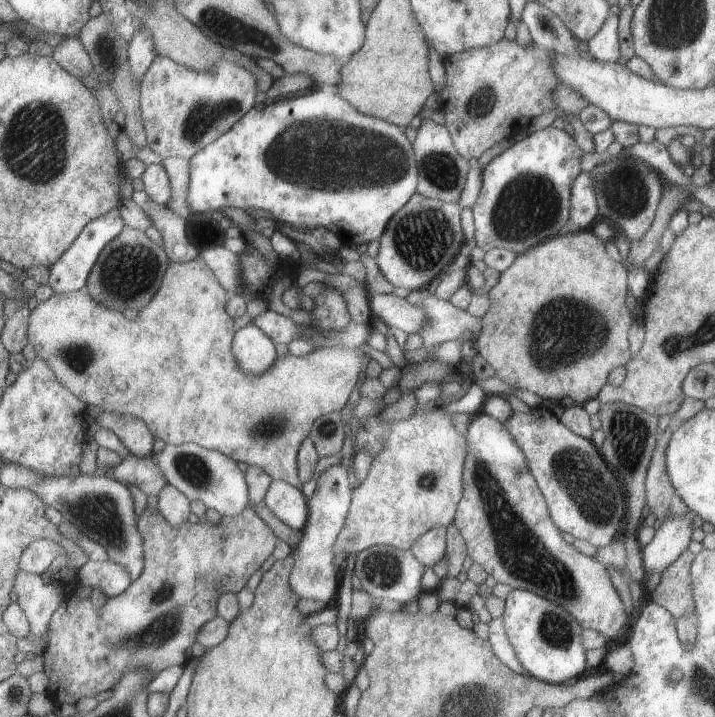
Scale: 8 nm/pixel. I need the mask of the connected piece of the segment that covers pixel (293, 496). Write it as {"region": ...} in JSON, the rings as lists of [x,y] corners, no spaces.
{"region":[[[273,480],[266,492],[264,502],[268,508],[288,526],[303,531],[308,524],[308,498],[298,488],[284,480]]]}

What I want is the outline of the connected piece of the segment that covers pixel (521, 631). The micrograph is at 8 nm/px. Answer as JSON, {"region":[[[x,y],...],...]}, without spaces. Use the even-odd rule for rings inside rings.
{"region":[[[511,589],[501,617],[518,660],[533,677],[547,683],[563,684],[589,669],[587,650],[582,644],[583,628],[563,606],[527,590]]]}

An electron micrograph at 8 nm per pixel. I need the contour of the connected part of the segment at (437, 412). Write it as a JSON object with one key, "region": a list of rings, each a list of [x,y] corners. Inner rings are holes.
{"region":[[[442,405],[431,410],[415,408],[413,416],[399,421],[391,421],[387,430],[386,446],[372,461],[366,480],[353,489],[350,510],[346,522],[332,546],[334,554],[353,553],[374,545],[392,546],[410,551],[412,544],[435,526],[447,527],[454,522],[458,502],[462,500],[464,458],[466,458],[466,436],[454,428],[452,417],[444,412]]]}

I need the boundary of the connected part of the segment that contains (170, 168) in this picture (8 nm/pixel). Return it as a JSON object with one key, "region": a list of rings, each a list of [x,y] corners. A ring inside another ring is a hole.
{"region":[[[168,157],[162,159],[161,163],[168,173],[172,191],[172,200],[168,202],[167,207],[186,220],[192,214],[192,210],[188,208],[188,187],[189,179],[192,177],[192,161]]]}

